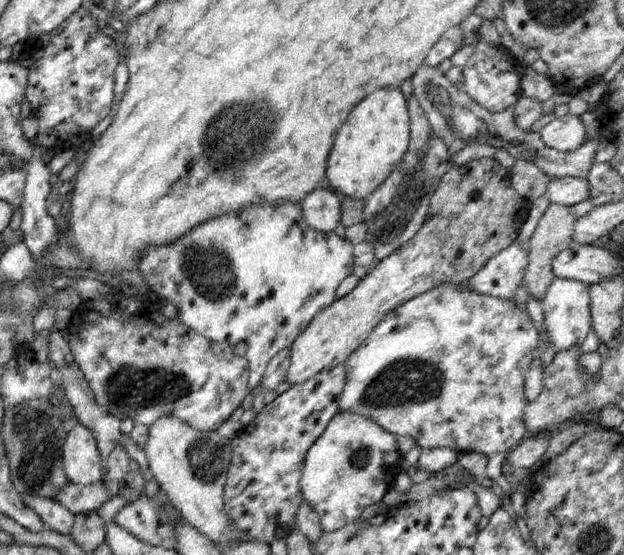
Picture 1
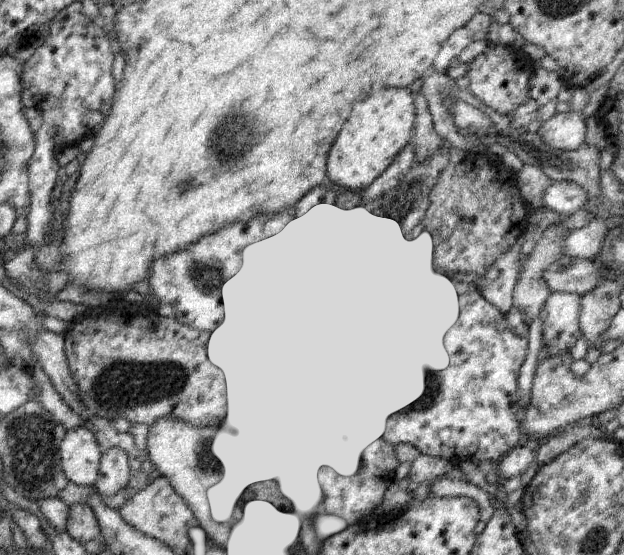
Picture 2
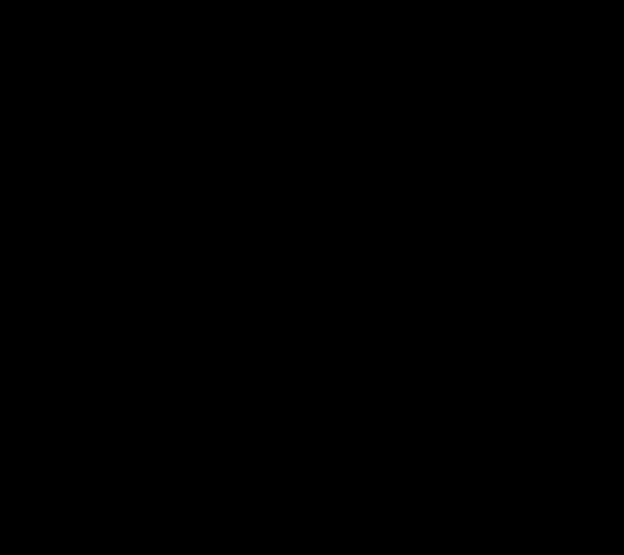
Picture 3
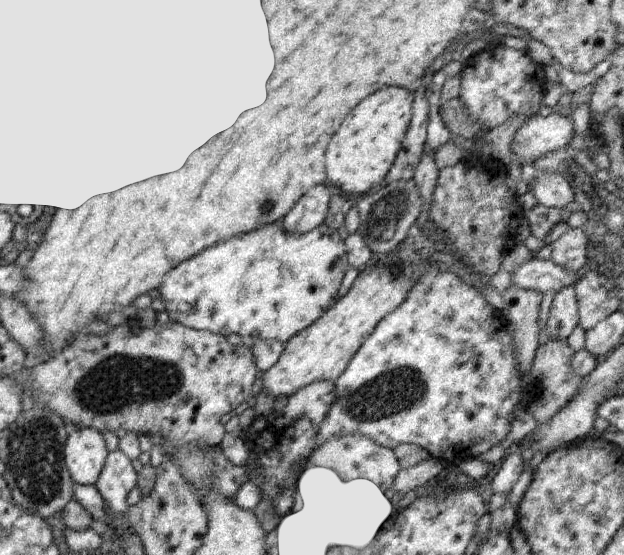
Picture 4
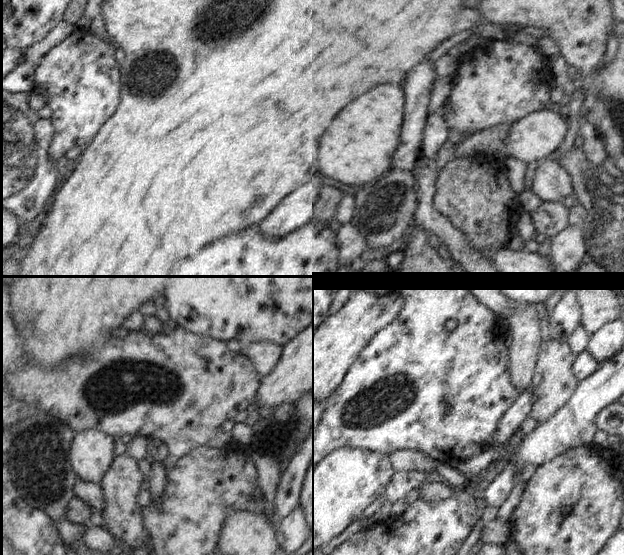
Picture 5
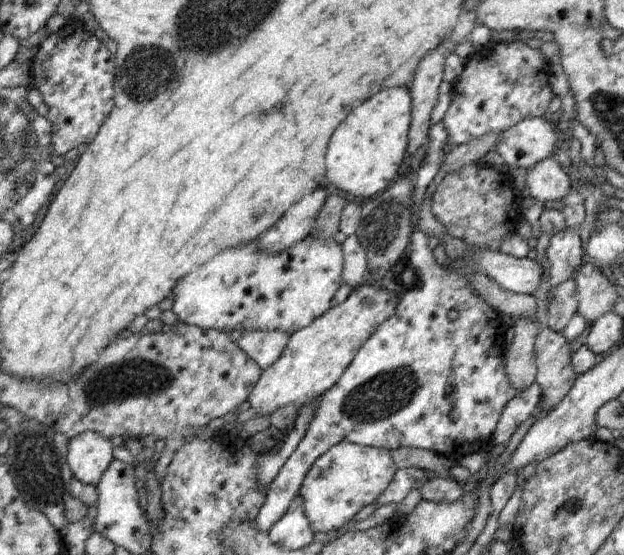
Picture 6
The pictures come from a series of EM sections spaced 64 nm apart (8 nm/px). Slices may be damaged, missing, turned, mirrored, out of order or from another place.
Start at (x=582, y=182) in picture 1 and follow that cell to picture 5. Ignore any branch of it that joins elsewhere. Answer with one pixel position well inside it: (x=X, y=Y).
(x=551, y=183)

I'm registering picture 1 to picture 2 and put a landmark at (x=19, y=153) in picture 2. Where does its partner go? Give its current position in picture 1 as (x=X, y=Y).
(x=15, y=157)

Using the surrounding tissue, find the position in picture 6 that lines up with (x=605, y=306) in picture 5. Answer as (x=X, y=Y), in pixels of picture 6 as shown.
(x=602, y=297)

